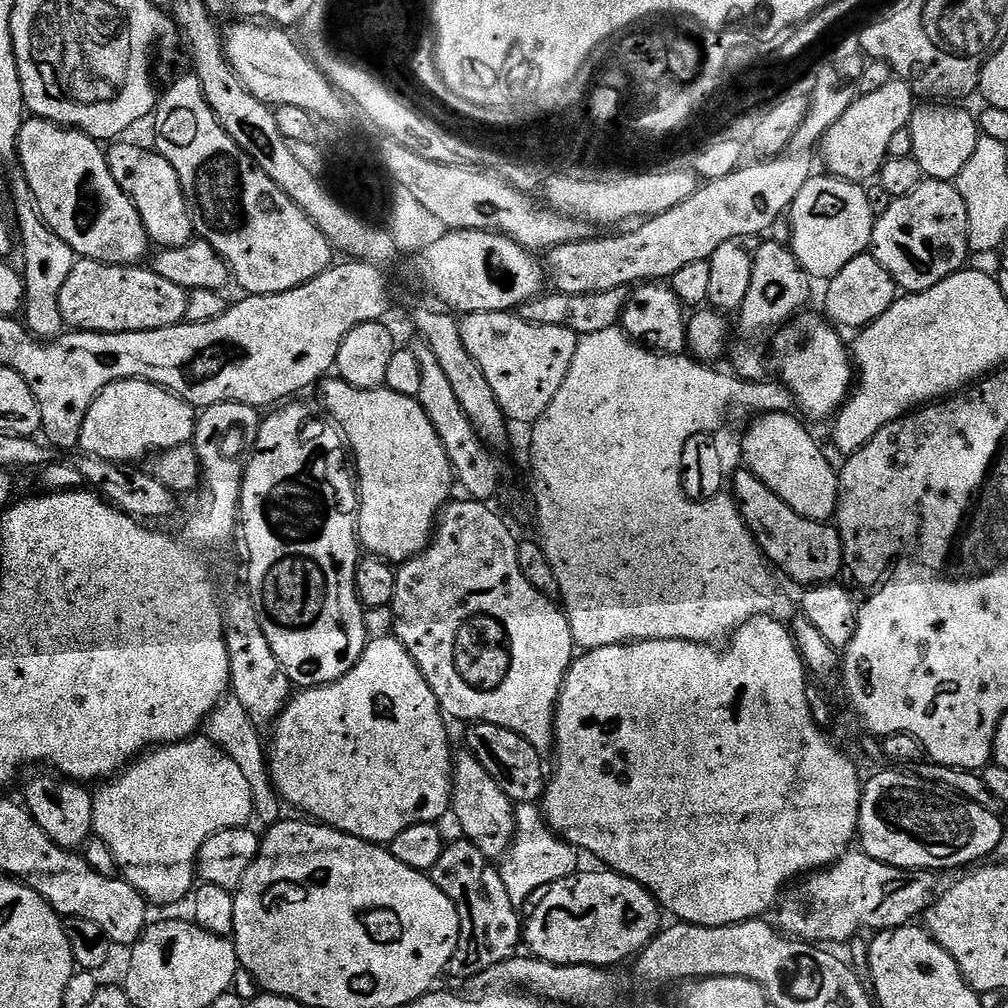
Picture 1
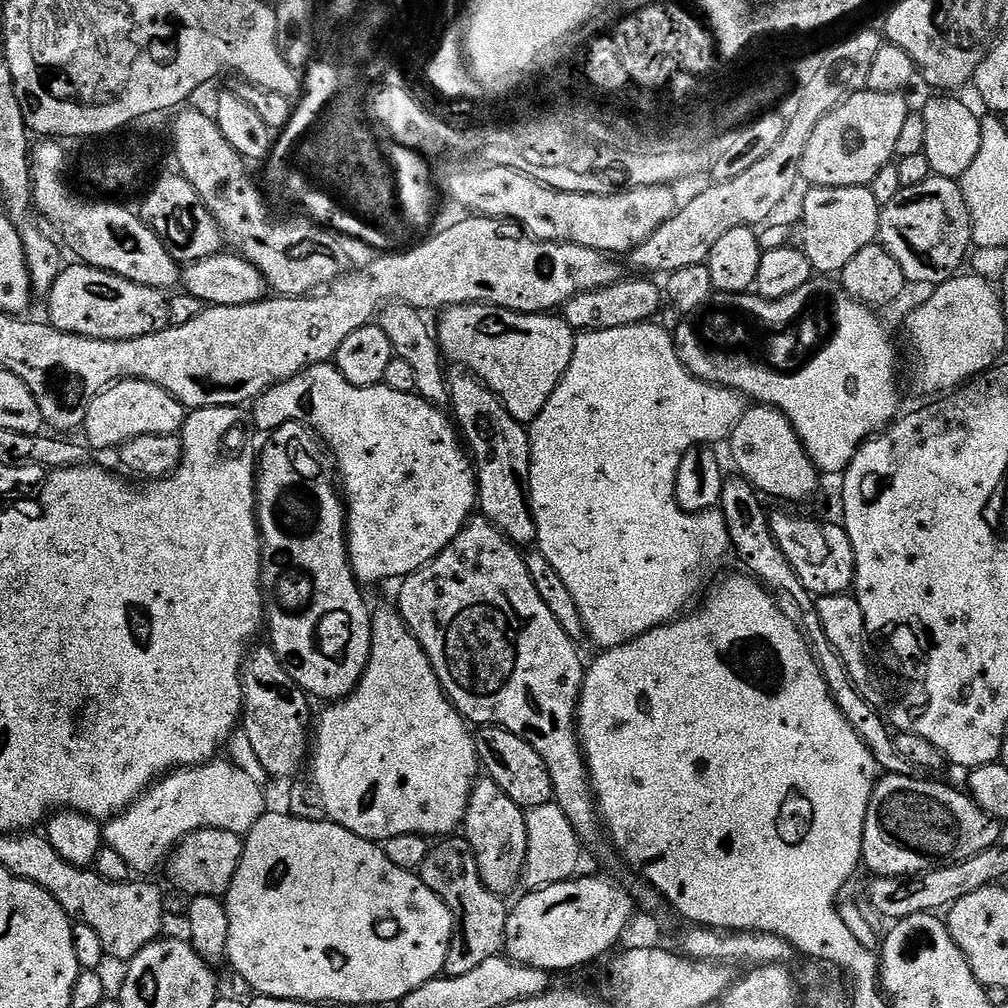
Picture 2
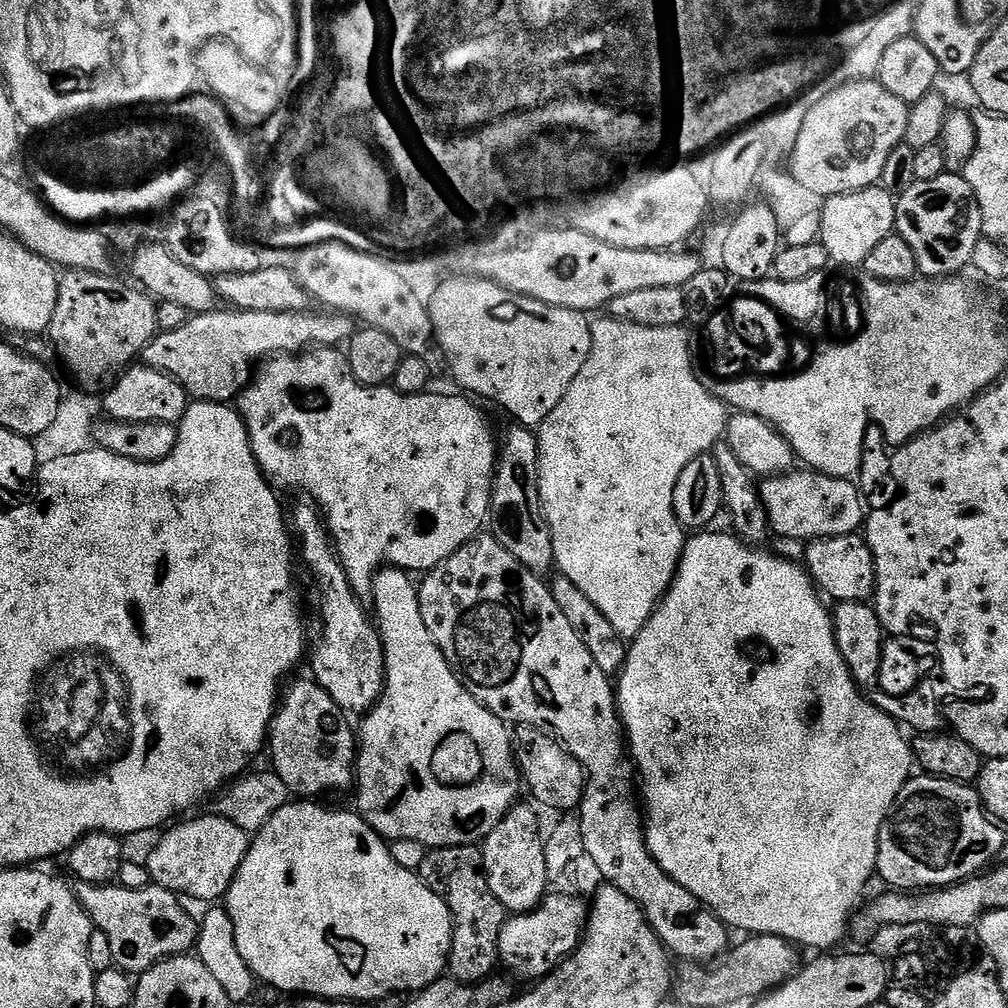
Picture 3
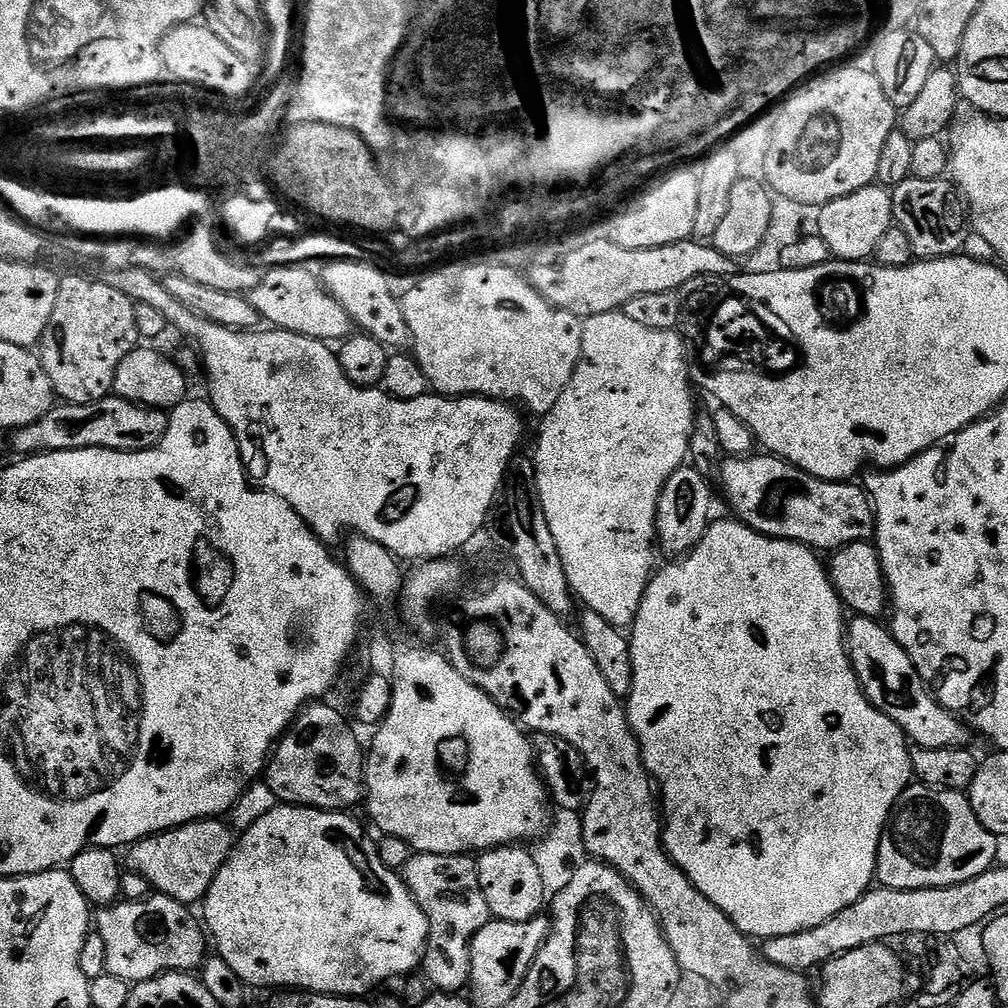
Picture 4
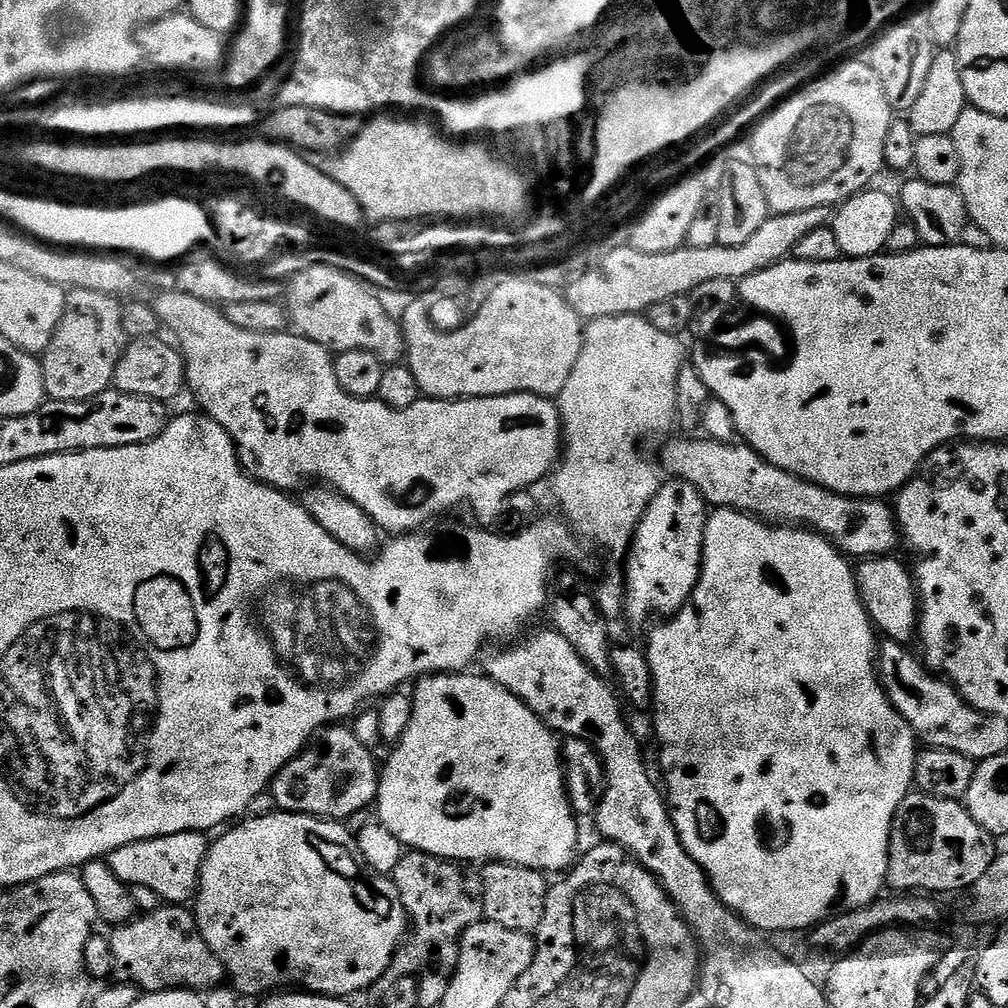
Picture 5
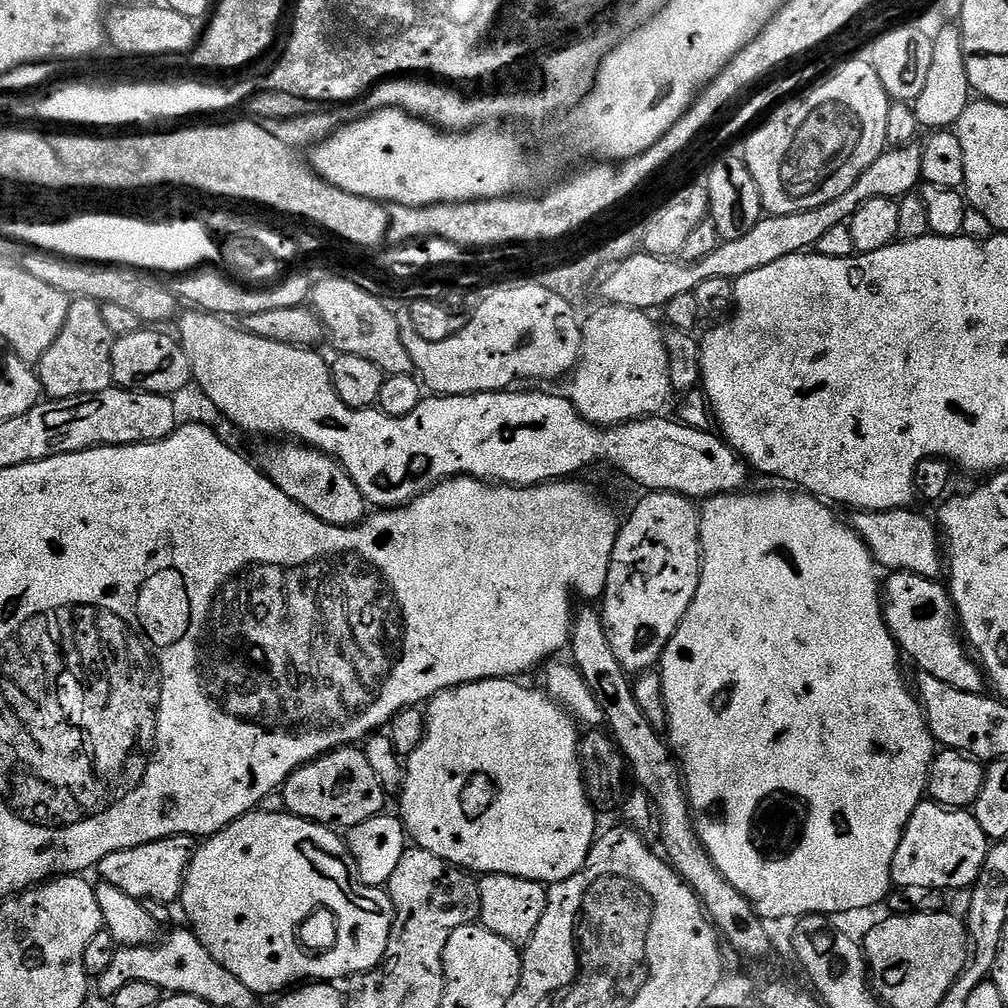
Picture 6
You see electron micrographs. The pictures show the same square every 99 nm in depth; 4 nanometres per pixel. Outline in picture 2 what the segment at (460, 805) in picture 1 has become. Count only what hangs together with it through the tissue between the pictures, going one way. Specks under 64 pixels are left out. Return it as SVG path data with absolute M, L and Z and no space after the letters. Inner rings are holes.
M480 778L473 787L462 826L464 830L472 832L467 833L466 839L476 855L484 885L495 896L508 898L516 887L521 887L524 879L528 854L528 818L525 809L519 808L493 780Z

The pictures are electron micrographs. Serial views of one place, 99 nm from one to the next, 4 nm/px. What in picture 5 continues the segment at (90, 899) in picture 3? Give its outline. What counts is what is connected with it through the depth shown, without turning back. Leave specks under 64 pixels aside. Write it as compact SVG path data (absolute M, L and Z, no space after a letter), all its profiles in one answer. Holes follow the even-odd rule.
M165 906L137 915L111 933L114 976L121 984L134 984L148 992L186 988L201 994L221 987L226 973L223 962L206 946L195 915L184 906Z

